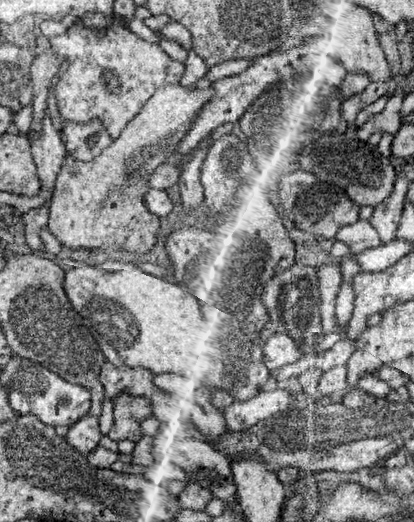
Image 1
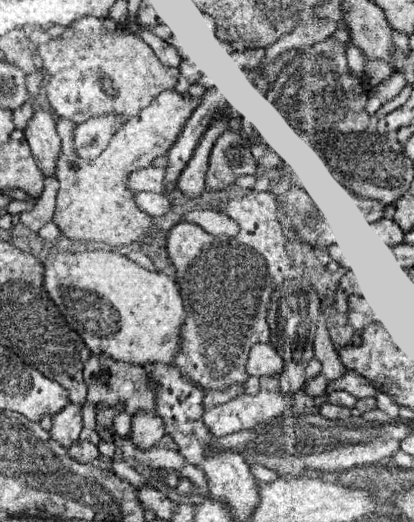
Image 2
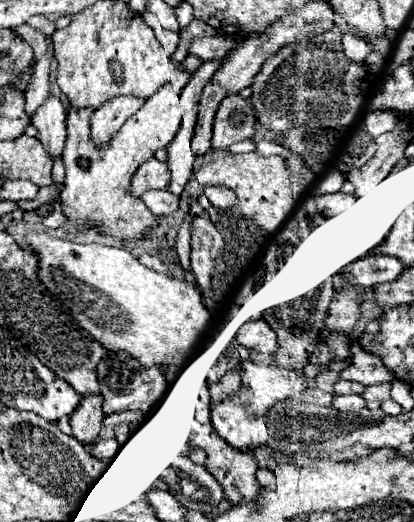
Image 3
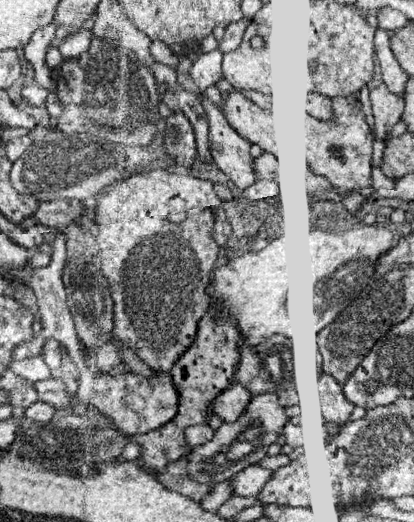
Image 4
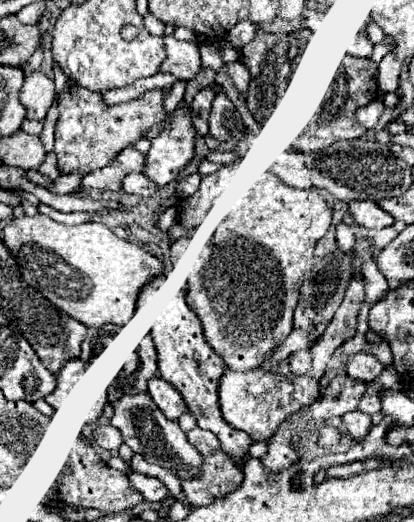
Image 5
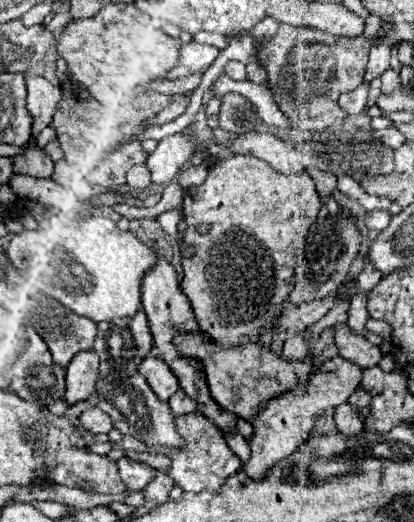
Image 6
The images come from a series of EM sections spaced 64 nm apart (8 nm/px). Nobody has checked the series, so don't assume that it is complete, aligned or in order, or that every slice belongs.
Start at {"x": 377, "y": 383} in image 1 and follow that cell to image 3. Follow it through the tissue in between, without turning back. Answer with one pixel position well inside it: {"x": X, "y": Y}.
{"x": 345, "y": 387}

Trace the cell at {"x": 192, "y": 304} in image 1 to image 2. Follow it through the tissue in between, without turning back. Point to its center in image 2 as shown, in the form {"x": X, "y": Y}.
{"x": 121, "y": 309}

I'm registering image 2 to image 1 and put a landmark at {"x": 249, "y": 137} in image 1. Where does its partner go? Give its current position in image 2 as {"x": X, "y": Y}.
{"x": 250, "y": 141}

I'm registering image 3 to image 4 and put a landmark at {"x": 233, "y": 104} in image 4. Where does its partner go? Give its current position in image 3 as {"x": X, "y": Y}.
{"x": 169, "y": 102}

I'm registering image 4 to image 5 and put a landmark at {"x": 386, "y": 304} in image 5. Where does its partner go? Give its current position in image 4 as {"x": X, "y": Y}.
{"x": 17, "y": 301}

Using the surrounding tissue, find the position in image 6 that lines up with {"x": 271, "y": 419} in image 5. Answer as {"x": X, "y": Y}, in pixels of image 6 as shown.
{"x": 263, "y": 405}

